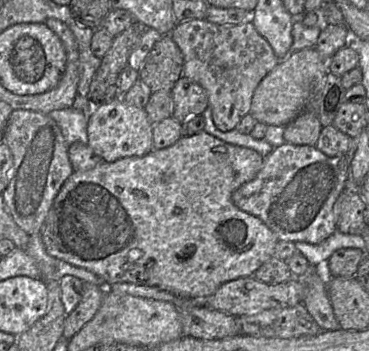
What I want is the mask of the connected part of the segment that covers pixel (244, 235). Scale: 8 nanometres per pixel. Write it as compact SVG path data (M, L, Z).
M202 130L192 136L182 136L170 147L152 149L141 157L126 157L114 162L102 161L94 168L74 171L60 188L41 228L40 233L46 252L57 259L94 273L105 286L131 283L165 290L193 302L205 300L222 284L253 276L262 264L274 257L275 245L278 242L276 234L263 221L240 210L232 201L233 192L255 178L262 168L263 161L264 158L255 150L226 143Z

